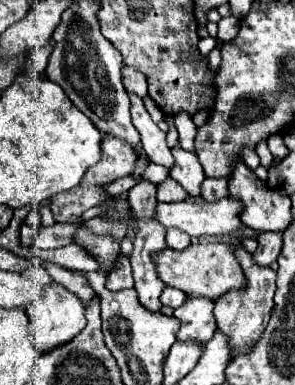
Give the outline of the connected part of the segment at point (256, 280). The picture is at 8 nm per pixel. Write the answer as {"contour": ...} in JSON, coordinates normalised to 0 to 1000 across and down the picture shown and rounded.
{"contour":[[[814,636],[800,652],[800,668],[827,699],[834,714],[834,745],[827,756],[786,756],[759,766],[759,777],[739,777],[725,792],[725,818],[732,818],[732,860],[759,865],[773,875],[773,901],[780,901],[780,932],[793,932],[814,917],[834,917],[895,865],[922,797],[929,797],[929,756],[936,756],[936,709],[915,694],[875,694],[854,678],[854,662]]]}

